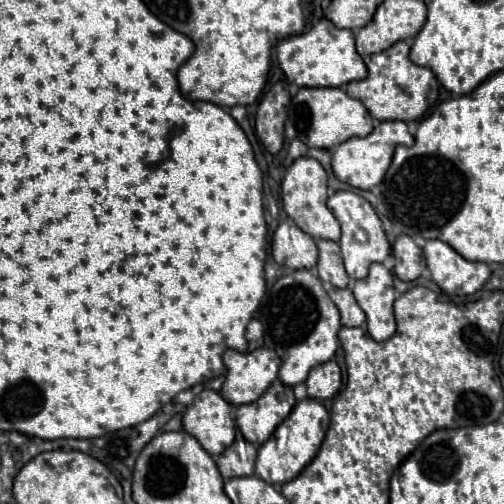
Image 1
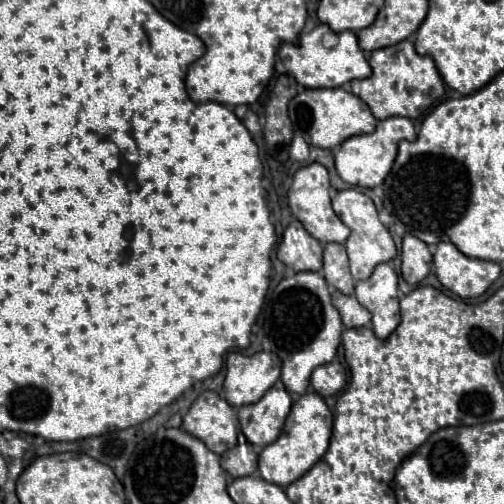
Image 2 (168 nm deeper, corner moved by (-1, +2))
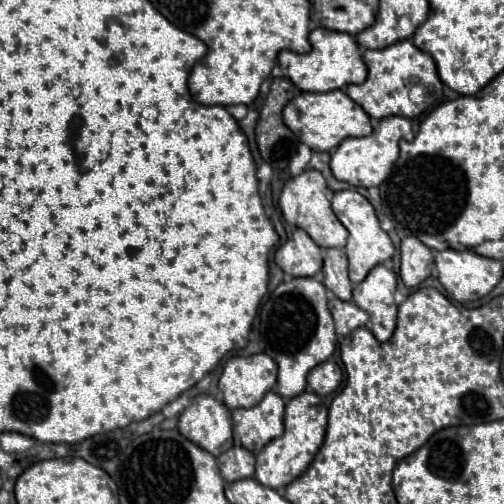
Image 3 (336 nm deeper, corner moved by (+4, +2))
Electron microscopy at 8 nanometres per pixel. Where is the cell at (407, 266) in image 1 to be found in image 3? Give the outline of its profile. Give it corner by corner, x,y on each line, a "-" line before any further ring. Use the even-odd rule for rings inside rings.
408,236
402,240
400,252
402,252
402,266
400,266
402,282
408,288
418,286
432,272
434,266
432,250
426,244
422,244
416,236

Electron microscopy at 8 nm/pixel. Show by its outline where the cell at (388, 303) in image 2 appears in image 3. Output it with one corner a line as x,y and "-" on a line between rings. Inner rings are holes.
378,264
370,270
370,274
354,286
354,304
368,312
372,322
372,334
386,342
390,340
394,328
396,328
396,274
386,268
384,264

